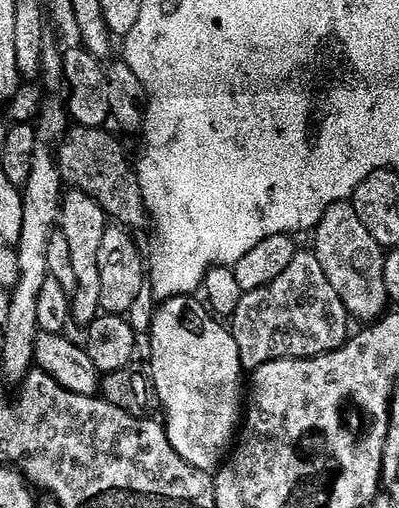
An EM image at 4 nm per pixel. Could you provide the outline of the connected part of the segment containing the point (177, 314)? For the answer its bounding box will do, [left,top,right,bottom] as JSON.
[150,296,242,472]

